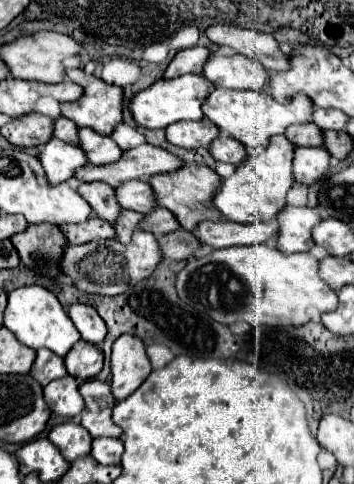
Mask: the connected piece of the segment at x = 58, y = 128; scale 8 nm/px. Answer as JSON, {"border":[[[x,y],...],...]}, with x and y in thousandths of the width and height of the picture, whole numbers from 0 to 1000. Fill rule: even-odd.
{"border":[[[167,242],[155,250],[155,283],[167,283],[184,295],[201,300],[223,300],[223,283],[218,283],[218,258],[201,254],[201,246],[189,242]]]}

